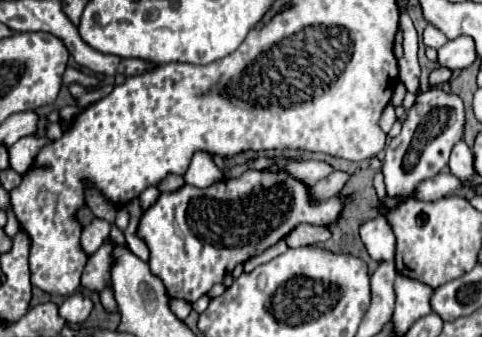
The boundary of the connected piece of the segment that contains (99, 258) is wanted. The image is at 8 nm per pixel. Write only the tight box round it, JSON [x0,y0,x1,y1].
[82,243,112,291]

